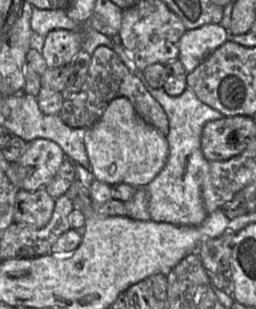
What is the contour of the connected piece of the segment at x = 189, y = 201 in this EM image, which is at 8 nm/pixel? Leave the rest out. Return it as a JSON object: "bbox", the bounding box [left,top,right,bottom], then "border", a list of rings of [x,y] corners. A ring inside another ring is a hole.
{"bbox":[140,75,225,226],"border":[[[144,75],[140,80],[163,107],[169,121],[169,133],[166,136],[169,155],[166,164],[160,173],[146,185],[151,219],[155,222],[174,225],[199,226],[208,216],[202,199],[201,186],[210,165],[201,148],[202,130],[207,122],[219,120],[225,116],[203,103],[190,87],[187,87],[179,96],[170,96],[163,88],[153,88]]]}

